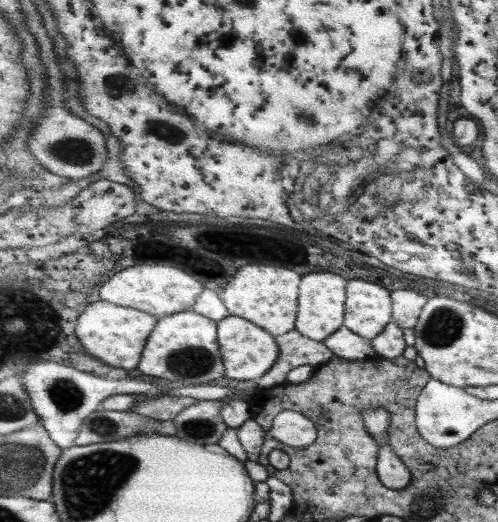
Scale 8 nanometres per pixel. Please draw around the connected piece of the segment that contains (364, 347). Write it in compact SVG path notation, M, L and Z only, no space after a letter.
M346 327L337 329L322 342L334 356L348 360L365 360L376 357L370 346L370 340L355 335Z

